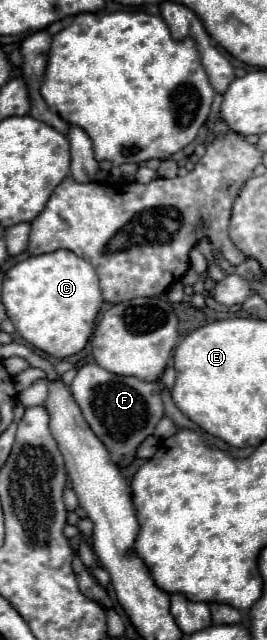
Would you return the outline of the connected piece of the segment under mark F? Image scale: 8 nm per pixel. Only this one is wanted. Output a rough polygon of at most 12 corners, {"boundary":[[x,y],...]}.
{"boundary":[[97,364],[69,386],[87,424],[127,464],[163,418],[163,386]]}

